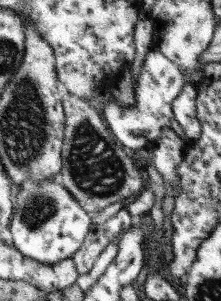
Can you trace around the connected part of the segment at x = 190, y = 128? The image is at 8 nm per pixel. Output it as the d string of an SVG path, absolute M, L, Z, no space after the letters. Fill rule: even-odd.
M193 84L183 85L171 104L173 119L181 127L184 137L188 139L187 142L184 142L186 147L190 146L200 133L199 121L195 117L196 92Z

